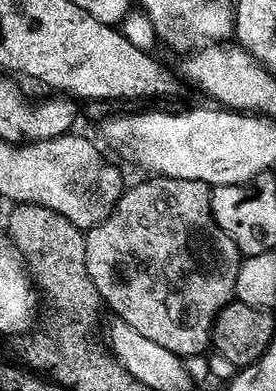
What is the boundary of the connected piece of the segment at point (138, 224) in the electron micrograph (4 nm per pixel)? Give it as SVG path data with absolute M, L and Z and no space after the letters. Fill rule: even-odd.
M151 175L146 179L150 180L135 188L127 187L110 215L85 233L88 274L107 309L117 306L118 276L122 279L122 288L126 291L123 302L142 308L139 316L131 315L128 321L149 341L164 346L181 358L201 356L207 351L205 348L211 347L214 319L234 296L240 253L233 238L213 218L211 185L192 178L173 180L167 176Z

